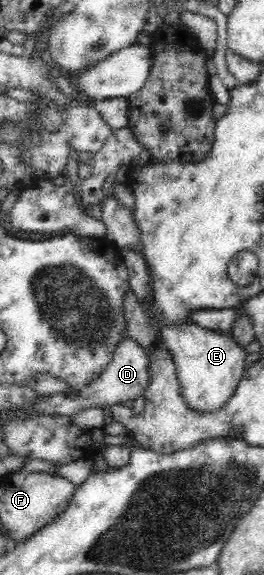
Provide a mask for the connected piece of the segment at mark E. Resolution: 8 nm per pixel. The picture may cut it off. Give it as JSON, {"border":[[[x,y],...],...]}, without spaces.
{"border":[[[192,322],[164,326],[158,334],[174,359],[185,404],[202,415],[222,408],[231,399],[244,374],[244,360],[248,355],[245,347],[240,346],[230,332],[200,328],[200,325]]]}

